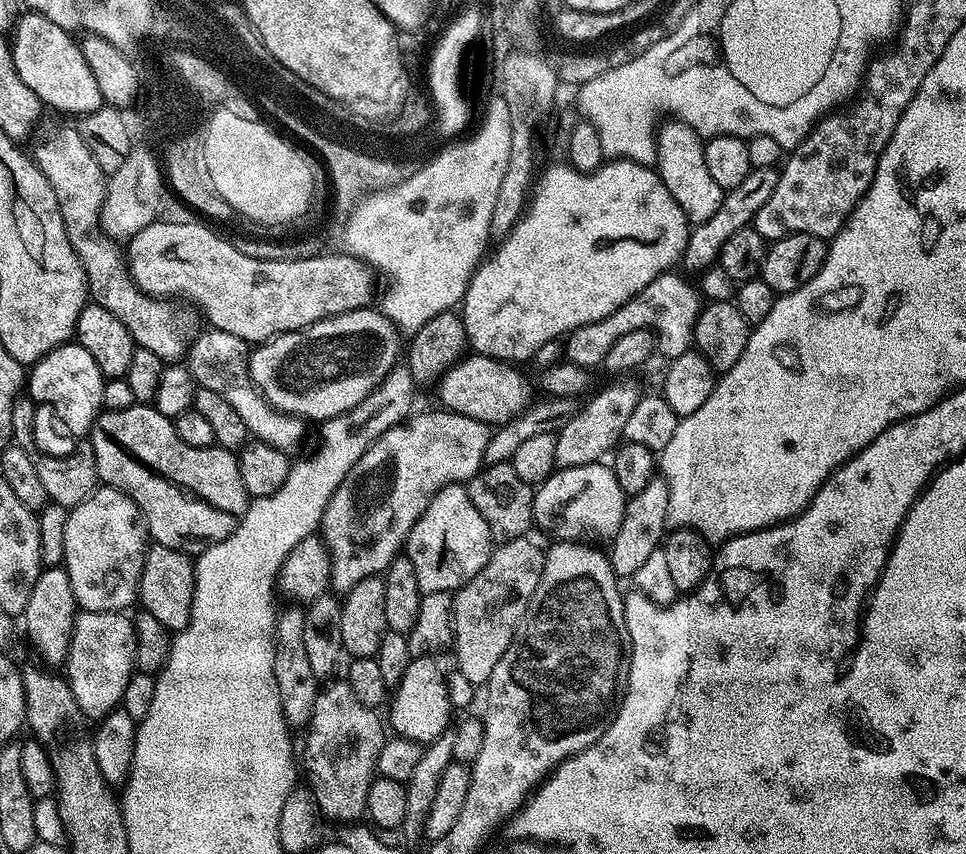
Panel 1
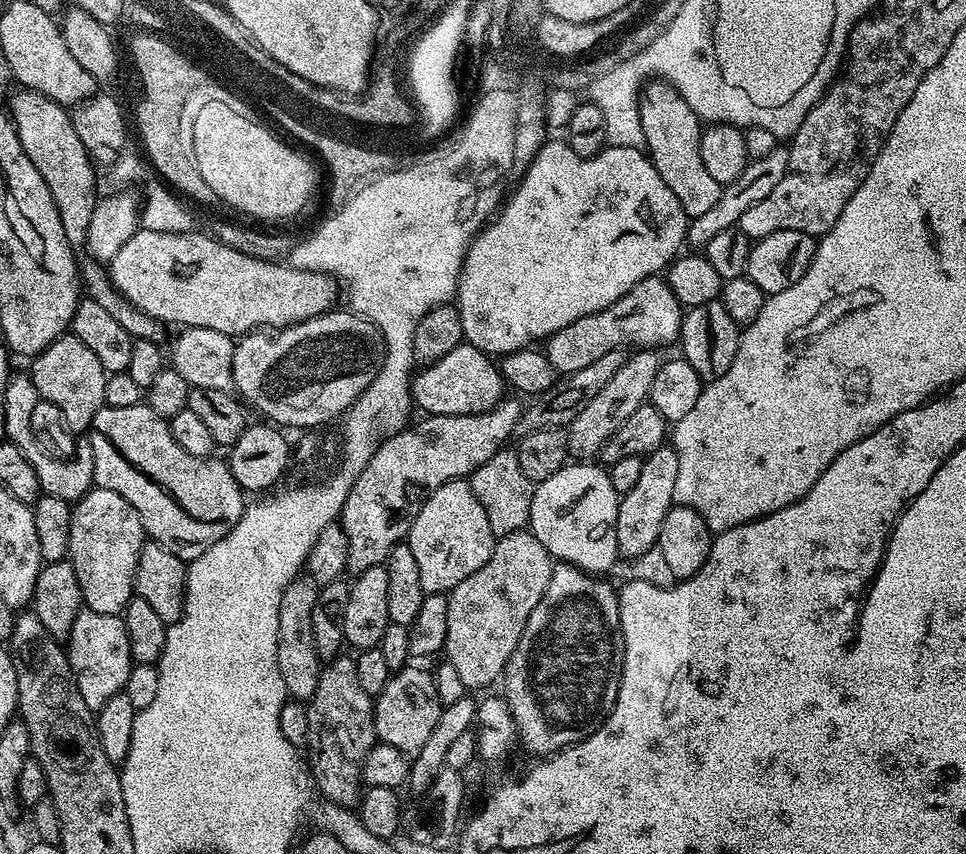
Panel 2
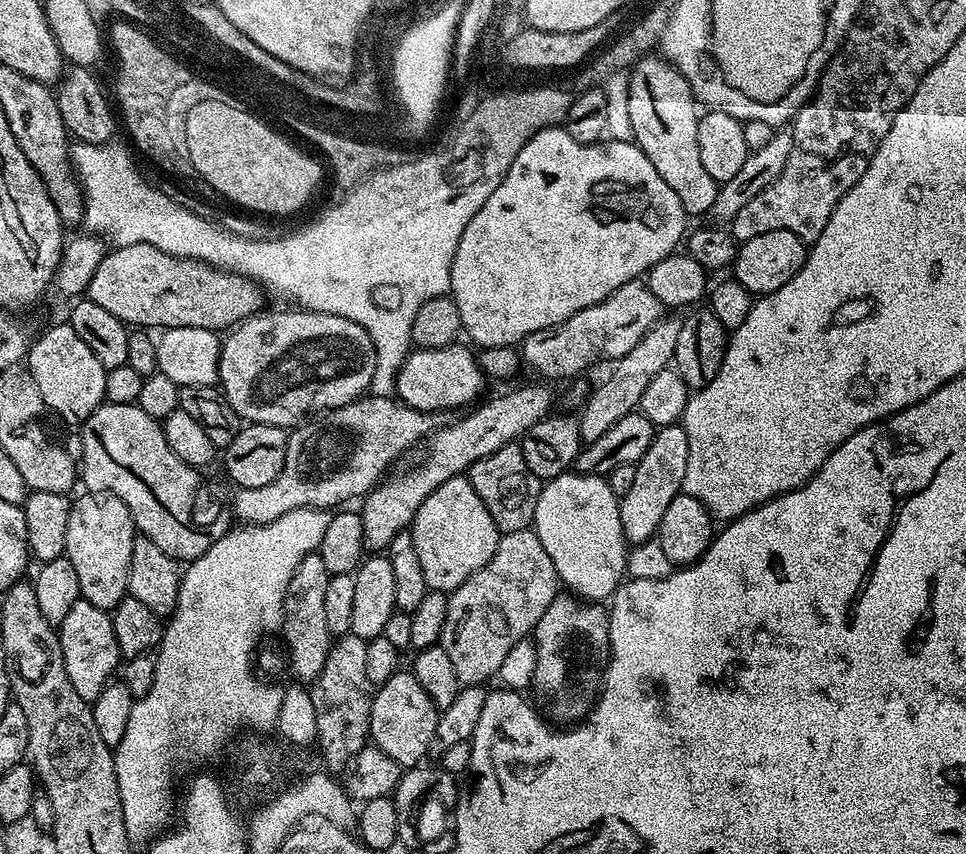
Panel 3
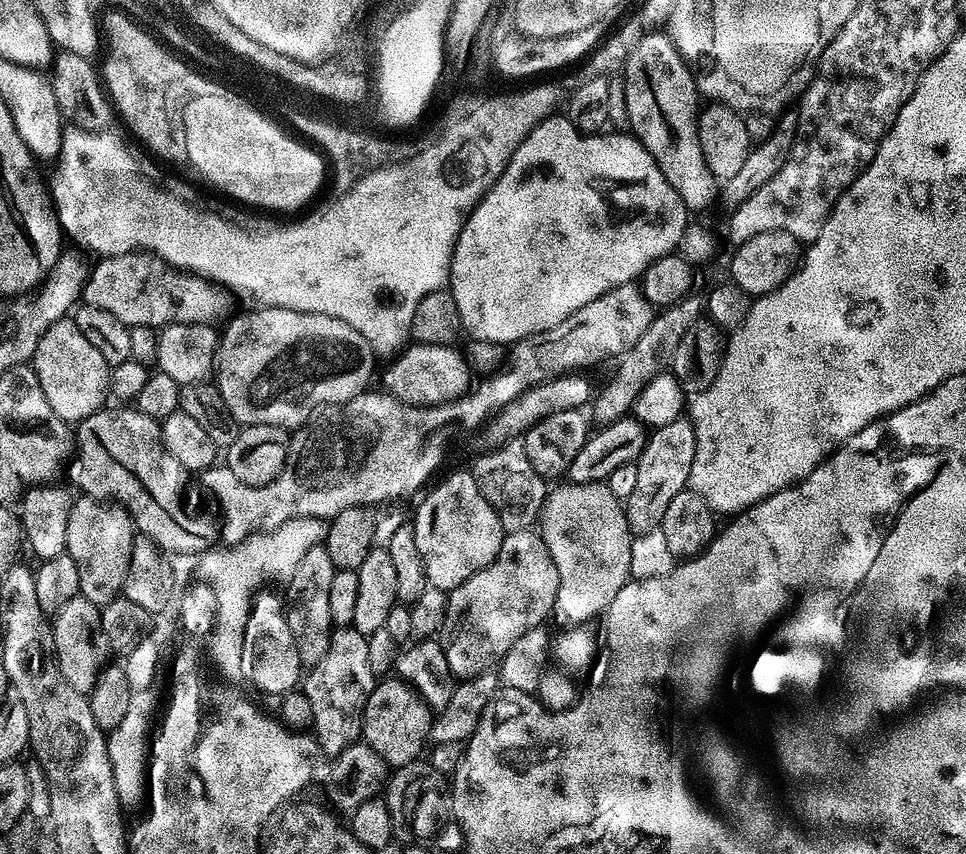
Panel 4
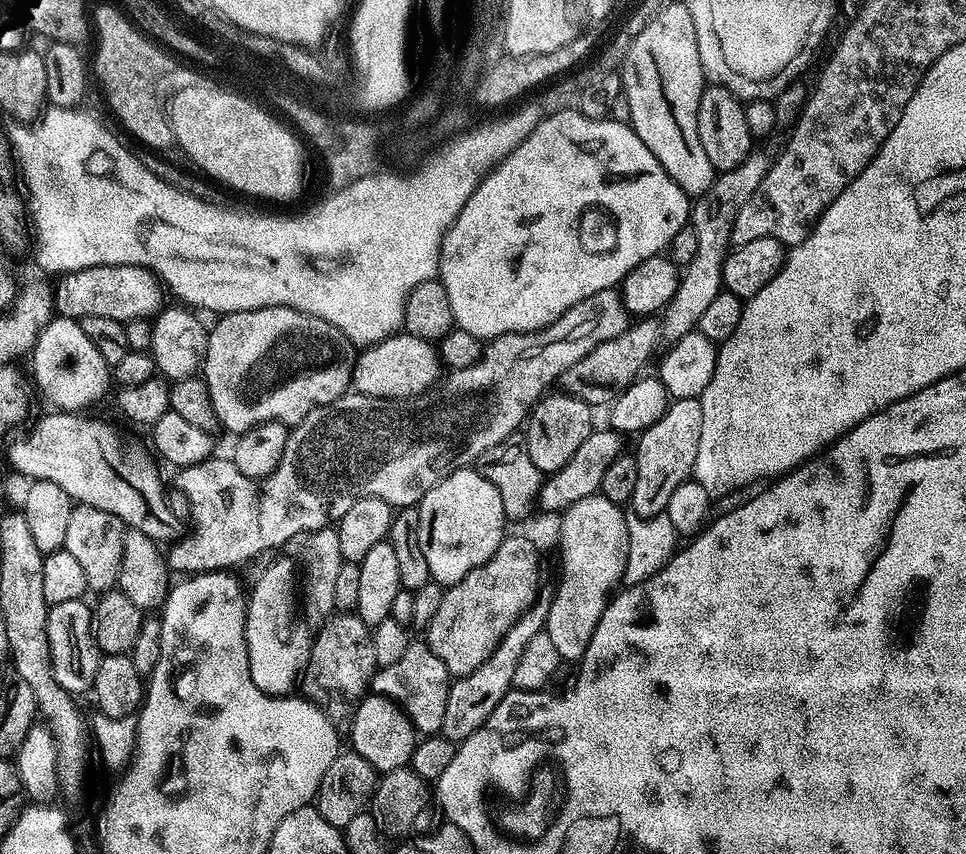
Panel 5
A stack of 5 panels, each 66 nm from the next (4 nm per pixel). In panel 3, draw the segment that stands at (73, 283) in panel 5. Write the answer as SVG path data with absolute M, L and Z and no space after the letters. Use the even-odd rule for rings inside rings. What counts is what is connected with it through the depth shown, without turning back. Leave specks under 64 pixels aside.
M131 244L125 248L115 247L102 258L94 278L88 283L87 299L98 302L105 310L110 310L114 318L123 324L135 326L140 330L163 330L194 326L219 333L220 328L231 330L248 317L261 311L259 284L234 272L222 272L200 260L185 260L183 256L171 256L168 252L158 250L158 246L149 244Z

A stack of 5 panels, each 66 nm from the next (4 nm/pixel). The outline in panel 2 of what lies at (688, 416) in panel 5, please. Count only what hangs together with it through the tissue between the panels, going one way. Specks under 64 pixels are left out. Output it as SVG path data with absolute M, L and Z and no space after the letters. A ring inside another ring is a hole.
M665 446L643 457L642 475L634 485L634 490L623 493L618 506L616 523L616 541L620 556L631 562L646 550L657 547L660 543L662 518L674 506L674 482L678 482L678 454L676 449Z

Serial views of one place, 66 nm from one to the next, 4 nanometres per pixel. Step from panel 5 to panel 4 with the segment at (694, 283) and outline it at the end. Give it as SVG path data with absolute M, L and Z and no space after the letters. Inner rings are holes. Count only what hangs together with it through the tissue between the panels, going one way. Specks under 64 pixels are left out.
M686 295L678 303L659 309L653 315L650 326L646 326L646 334L642 334L642 338L638 338L638 342L634 342L634 346L623 353L613 380L601 392L599 389L591 401L590 412L595 423L597 420L597 425L613 424L616 420L625 419L631 413L638 394L646 390L646 382L650 382L671 365L682 338L686 338L686 330L690 330L690 326L694 326L694 322L705 315L705 297L696 295Z

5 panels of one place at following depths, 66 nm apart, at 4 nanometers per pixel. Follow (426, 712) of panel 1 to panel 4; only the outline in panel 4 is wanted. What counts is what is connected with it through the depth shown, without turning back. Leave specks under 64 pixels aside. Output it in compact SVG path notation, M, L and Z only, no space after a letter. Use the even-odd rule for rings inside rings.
M384 678L377 683L366 702L362 740L369 744L374 754L383 758L389 769L408 768L419 761L416 759L419 758L420 751L421 756L425 751L430 740L433 719L428 705L410 685L399 678Z

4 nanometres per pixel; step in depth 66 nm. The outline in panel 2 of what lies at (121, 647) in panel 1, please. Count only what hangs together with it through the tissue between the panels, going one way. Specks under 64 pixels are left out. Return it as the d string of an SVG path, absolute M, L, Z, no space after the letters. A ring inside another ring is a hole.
M80 611L68 635L66 651L78 694L82 694L82 702L86 702L88 708L99 710L115 692L123 692L134 661L130 654L130 638L120 616Z

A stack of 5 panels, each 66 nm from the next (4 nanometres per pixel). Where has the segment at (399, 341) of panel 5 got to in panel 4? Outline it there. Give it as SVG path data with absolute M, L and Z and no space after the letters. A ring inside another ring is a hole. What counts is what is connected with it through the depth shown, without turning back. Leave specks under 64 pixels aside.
M409 343L403 350L395 353L387 364L388 369L384 372L382 384L383 391L407 404L418 406L445 404L464 395L470 388L468 363L455 347L446 344Z

